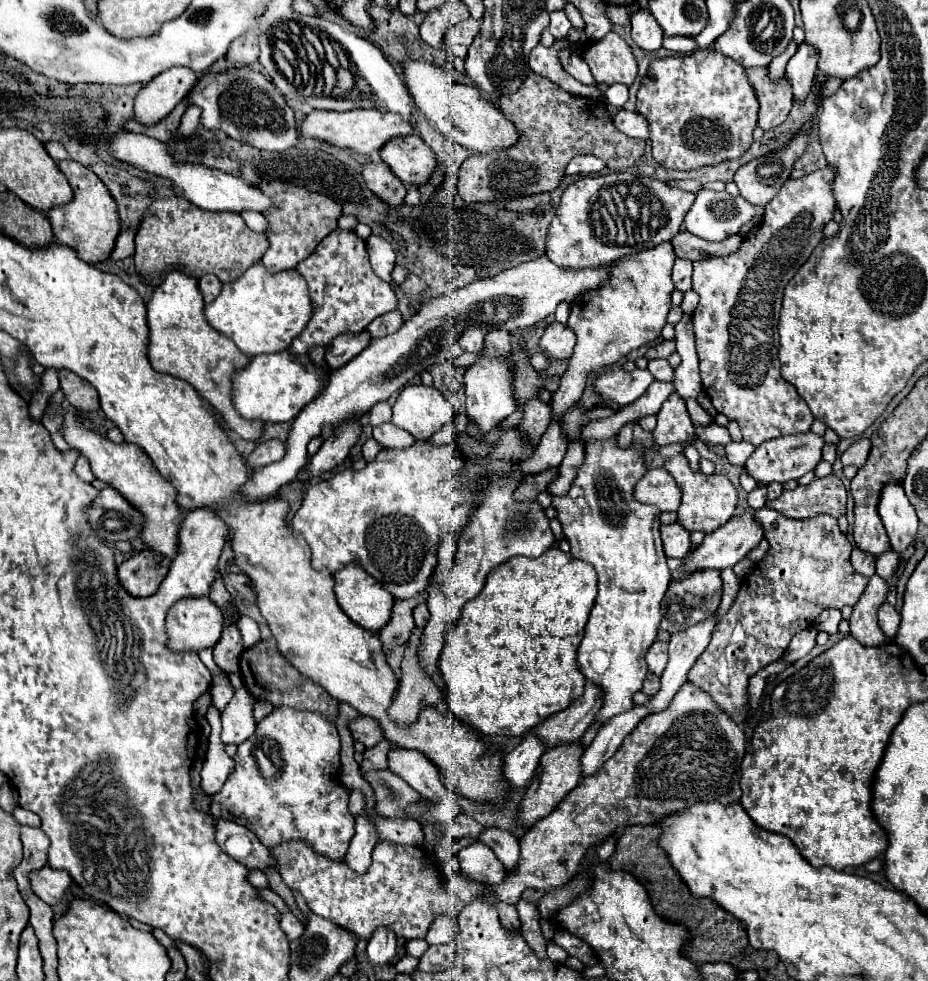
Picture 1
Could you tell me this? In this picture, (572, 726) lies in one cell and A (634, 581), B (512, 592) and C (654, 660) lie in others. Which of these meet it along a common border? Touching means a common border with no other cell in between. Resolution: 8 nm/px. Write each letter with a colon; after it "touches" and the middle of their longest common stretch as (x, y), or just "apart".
A: touches (602, 695)
B: touches (561, 710)
C: apart

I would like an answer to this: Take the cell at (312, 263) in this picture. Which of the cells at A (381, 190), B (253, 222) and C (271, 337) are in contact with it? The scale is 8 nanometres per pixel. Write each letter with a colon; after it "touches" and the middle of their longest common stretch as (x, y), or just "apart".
A: apart
B: apart
C: touches (311, 301)

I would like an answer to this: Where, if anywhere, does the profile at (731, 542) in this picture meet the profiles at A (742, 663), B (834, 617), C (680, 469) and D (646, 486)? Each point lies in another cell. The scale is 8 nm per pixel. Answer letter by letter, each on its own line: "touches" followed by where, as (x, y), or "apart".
A: touches (759, 524)
B: apart
C: touches (719, 526)
D: apart

